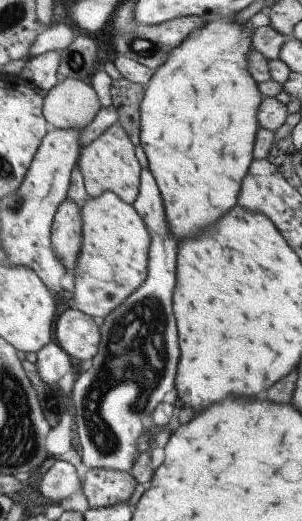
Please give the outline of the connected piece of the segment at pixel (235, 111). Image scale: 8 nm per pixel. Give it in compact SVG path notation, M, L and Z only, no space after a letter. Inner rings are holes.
M234 16L217 17L187 35L143 86L139 142L147 156L148 169L159 186L167 222L175 238L195 236L195 232L199 234L201 228L213 224L235 206L241 180L253 162L253 144L260 126L258 110L265 98L247 66L247 54L255 51L253 44L257 29L246 27L246 22L237 23Z

